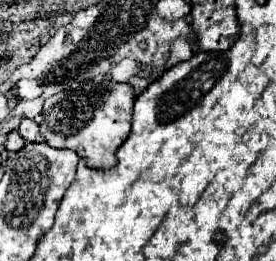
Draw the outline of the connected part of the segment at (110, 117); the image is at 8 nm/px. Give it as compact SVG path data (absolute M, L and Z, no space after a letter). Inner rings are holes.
M100 81L88 83L82 89L62 91L46 99L42 111L40 133L46 143L56 149L72 149L88 161L90 167L110 169L116 163L114 151L130 133L130 119L134 107L134 91L128 83Z

